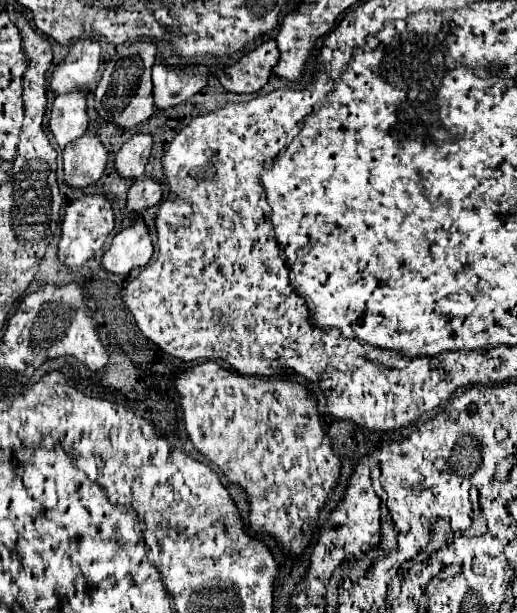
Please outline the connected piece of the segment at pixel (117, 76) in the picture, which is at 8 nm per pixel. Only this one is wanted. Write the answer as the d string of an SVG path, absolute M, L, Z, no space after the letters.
M142 41L132 45L118 45L114 55L110 57L104 75L98 83L94 101L96 111L100 119L118 123L120 127L136 127L142 121L146 121L154 111L154 99L152 99L152 79L150 69L156 61L156 45Z

